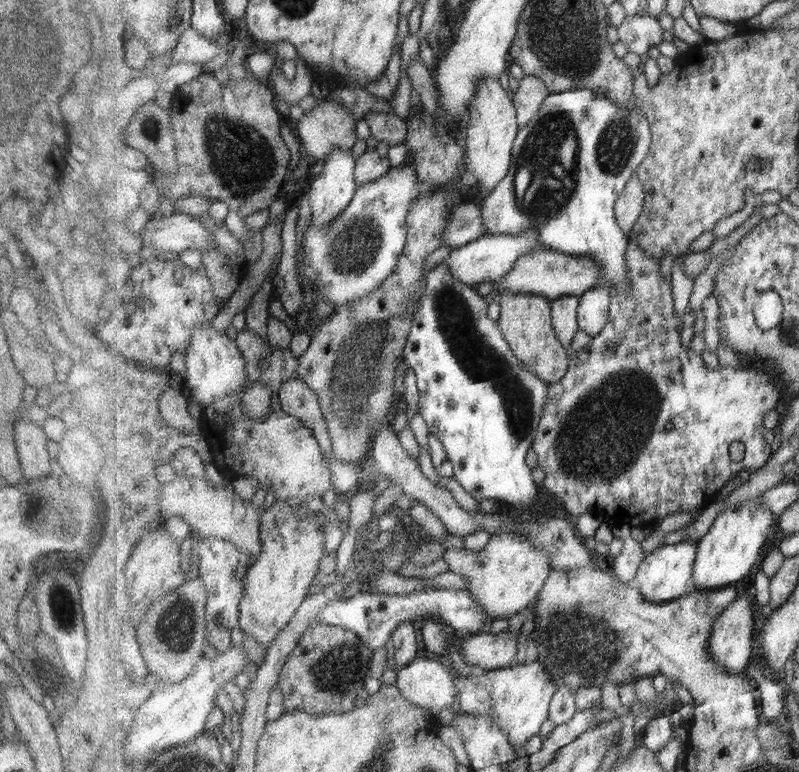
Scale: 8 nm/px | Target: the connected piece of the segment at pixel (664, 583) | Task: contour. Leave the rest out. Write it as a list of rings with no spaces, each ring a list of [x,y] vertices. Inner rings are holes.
[[[683,541],[677,544],[662,545],[654,551],[647,552],[645,561],[641,563],[634,582],[641,594],[649,602],[669,602],[692,591],[693,571],[697,560],[698,541]]]

